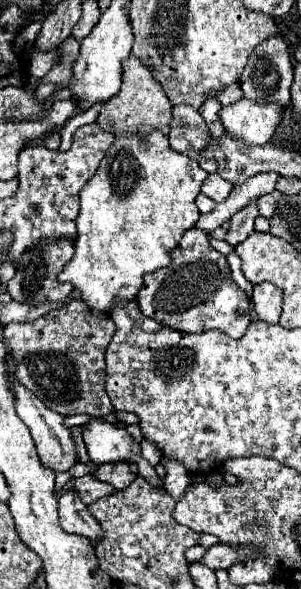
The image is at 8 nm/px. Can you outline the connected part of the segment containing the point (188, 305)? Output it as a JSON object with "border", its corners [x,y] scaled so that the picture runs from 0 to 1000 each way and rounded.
{"border":[[[628,389],[608,399],[608,406],[595,409],[595,419],[581,419],[581,426],[568,426],[568,447],[555,453],[475,470],[475,487],[462,491],[455,518],[482,538],[508,542],[508,535],[515,535],[515,545],[548,548],[555,555],[568,555],[581,562],[608,562],[608,565],[668,565],[668,562],[721,559],[721,562],[741,562],[748,569],[761,569],[767,576],[801,576],[827,555],[827,508],[774,480],[774,474],[761,467],[754,440],[694,416],[688,399],[661,389]]]}

